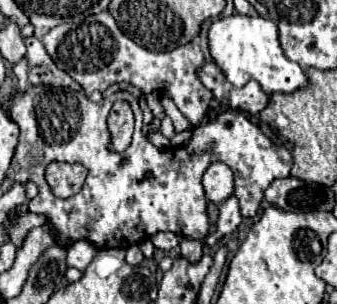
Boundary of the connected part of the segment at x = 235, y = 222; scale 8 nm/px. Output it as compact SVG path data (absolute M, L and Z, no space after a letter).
M232 195L228 197L224 203L220 203L220 215L218 215L218 223L216 223L216 231L207 235L202 243L213 246L219 242L222 237L232 235L238 225L242 223L242 215L238 209L238 199Z

